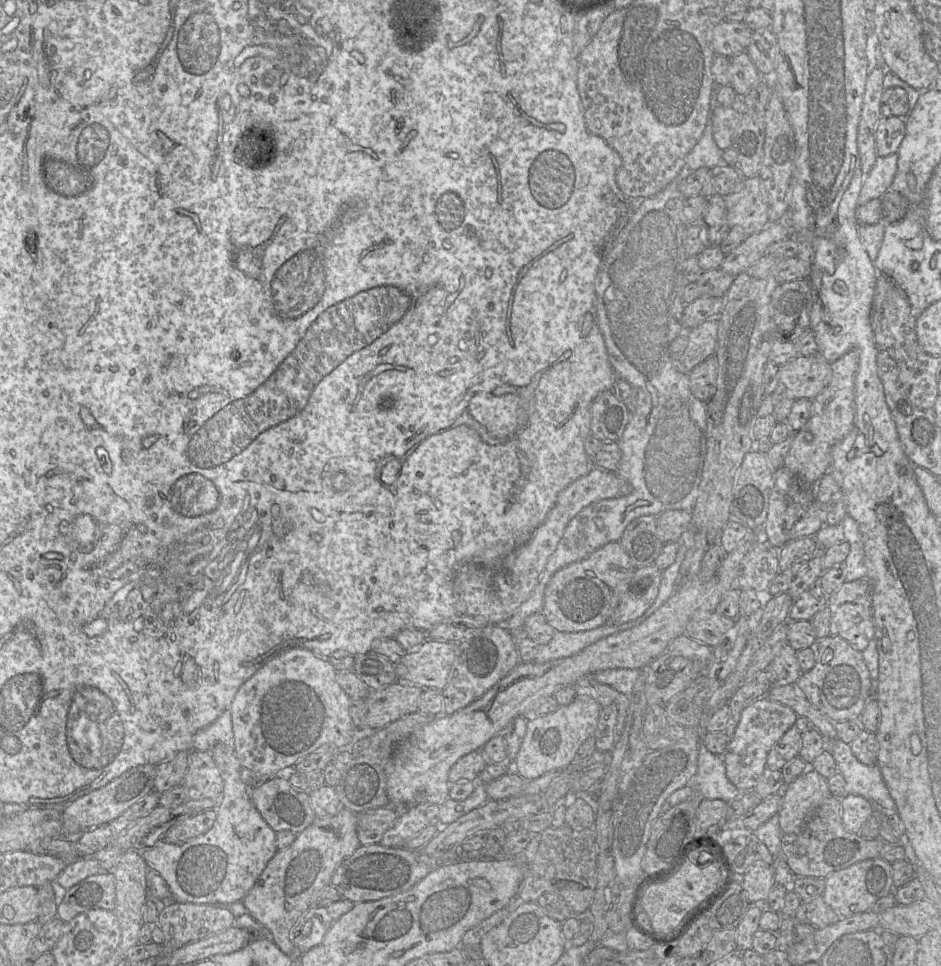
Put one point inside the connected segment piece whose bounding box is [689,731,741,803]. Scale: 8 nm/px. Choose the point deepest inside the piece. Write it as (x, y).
(710, 782)

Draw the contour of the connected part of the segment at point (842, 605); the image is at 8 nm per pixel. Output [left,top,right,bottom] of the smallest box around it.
[827,579,875,652]

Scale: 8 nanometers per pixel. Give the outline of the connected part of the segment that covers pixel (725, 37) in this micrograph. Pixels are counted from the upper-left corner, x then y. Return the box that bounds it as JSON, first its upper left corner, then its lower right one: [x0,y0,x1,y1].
[711,20,753,58]

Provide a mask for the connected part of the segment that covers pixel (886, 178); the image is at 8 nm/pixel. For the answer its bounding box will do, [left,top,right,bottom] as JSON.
[858,154,898,206]

